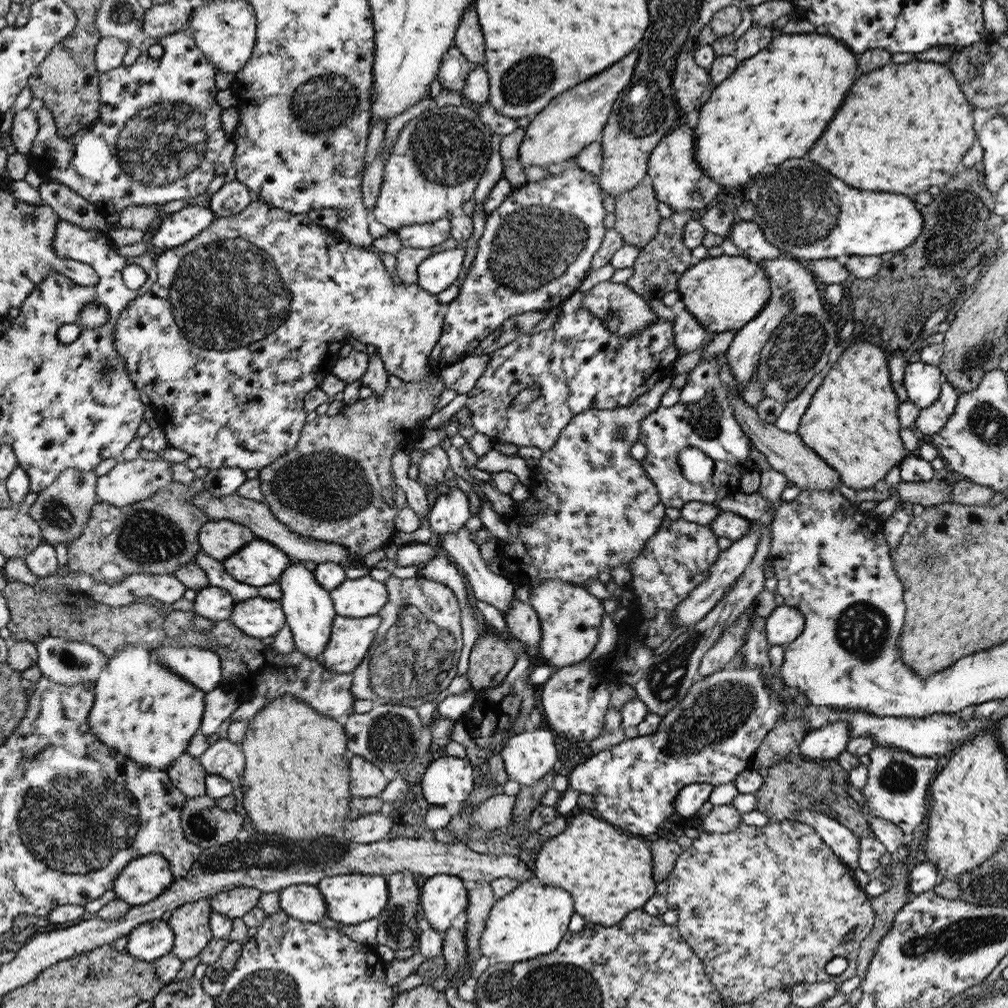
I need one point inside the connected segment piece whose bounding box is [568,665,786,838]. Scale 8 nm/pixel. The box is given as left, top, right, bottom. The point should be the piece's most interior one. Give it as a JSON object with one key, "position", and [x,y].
{"position":[710,736]}

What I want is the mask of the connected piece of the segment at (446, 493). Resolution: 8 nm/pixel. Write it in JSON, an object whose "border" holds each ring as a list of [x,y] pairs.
{"border":[[[443,486],[440,495],[431,502],[428,517],[429,528],[436,537],[442,538],[446,533],[454,533],[466,525],[470,516],[468,495],[459,487]]]}

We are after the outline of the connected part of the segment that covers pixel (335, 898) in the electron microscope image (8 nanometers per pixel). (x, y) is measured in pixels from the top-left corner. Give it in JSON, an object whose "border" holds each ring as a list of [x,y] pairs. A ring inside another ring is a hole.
{"border":[[[339,874],[322,878],[316,887],[321,890],[326,902],[326,918],[345,925],[357,925],[377,918],[384,912],[389,900],[388,885],[381,875]]]}

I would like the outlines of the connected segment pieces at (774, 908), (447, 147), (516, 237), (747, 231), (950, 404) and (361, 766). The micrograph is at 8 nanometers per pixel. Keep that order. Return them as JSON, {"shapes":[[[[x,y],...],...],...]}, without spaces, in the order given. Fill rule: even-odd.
{"shapes":[[[[794,819],[769,821],[765,826],[749,826],[740,823],[736,830],[729,833],[702,832],[698,838],[693,840],[690,847],[684,848],[674,865],[674,869],[672,869],[672,874],[665,881],[667,883],[665,895],[668,906],[676,911],[678,916],[678,922],[675,924],[678,932],[682,938],[686,939],[694,953],[702,959],[706,974],[721,994],[721,998],[730,998],[736,1005],[740,1005],[752,1002],[754,998],[758,998],[758,994],[764,994],[764,992],[774,990],[774,988],[780,990],[780,988],[788,987],[791,990],[792,986],[796,984],[832,981],[841,984],[856,974],[860,941],[866,938],[866,935],[874,928],[876,912],[871,905],[872,898],[866,895],[855,877],[853,870],[842,862],[842,859],[832,851],[809,824]],[[698,908],[702,911],[700,914],[694,914],[694,910],[698,910]],[[849,932],[853,932],[852,938],[844,941]],[[836,956],[846,958],[848,966],[843,973],[834,976],[826,973],[826,964]]],[[[431,105],[400,130],[371,213],[392,230],[459,213],[463,204],[473,198],[492,156],[492,139],[492,130],[480,120],[474,105]]],[[[573,156],[571,160],[568,161],[568,165],[565,167],[564,172],[559,176],[550,175],[539,182],[532,182],[531,184],[526,183],[524,186],[512,188],[512,191],[506,196],[506,199],[502,204],[486,217],[484,231],[476,246],[476,257],[474,258],[472,266],[470,266],[470,270],[468,270],[468,276],[466,276],[466,280],[464,280],[464,284],[462,284],[458,295],[447,304],[448,310],[444,317],[440,339],[438,339],[438,342],[434,345],[434,348],[428,356],[428,365],[434,370],[443,370],[446,367],[457,363],[470,353],[471,350],[474,350],[476,346],[478,346],[478,343],[484,340],[488,334],[492,333],[494,329],[502,325],[504,320],[512,318],[512,316],[534,311],[542,311],[546,313],[548,310],[556,309],[557,307],[563,308],[563,302],[566,302],[571,294],[575,294],[578,291],[583,280],[586,279],[586,276],[589,276],[589,273],[593,270],[592,260],[596,251],[600,248],[605,232],[607,231],[606,226],[602,223],[607,212],[602,203],[604,193],[602,192],[602,187],[600,187],[600,185],[599,176],[581,170],[576,162],[576,158]]],[[[737,219],[728,238],[738,246],[738,250],[742,250],[744,257],[756,263],[762,260],[776,260],[782,256],[781,250],[766,240],[764,232],[755,222]]],[[[943,379],[938,400],[932,406],[920,410],[920,415],[917,417],[914,426],[917,426],[924,435],[928,436],[932,436],[944,428],[946,422],[955,414],[960,395],[958,389],[951,382]]],[[[354,757],[352,764],[354,766],[350,766],[350,774],[354,780],[350,790],[353,795],[362,798],[380,797],[387,784],[382,769],[361,757]]]]}

